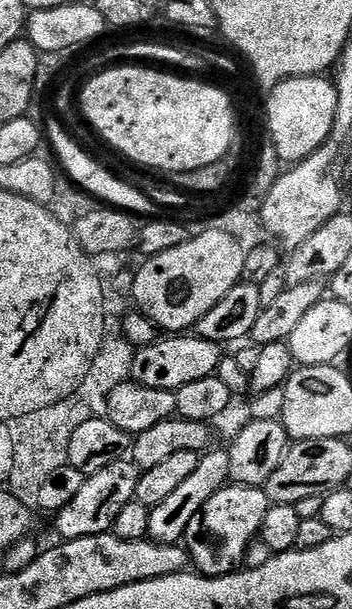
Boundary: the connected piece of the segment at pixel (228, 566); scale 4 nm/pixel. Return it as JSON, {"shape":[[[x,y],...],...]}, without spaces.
{"shape":[[[228,484],[212,496],[189,520],[181,543],[190,565],[198,573],[209,578],[222,578],[224,574],[236,573],[244,565],[247,549],[259,538],[259,529],[265,512],[273,503],[266,492],[257,486]]]}

